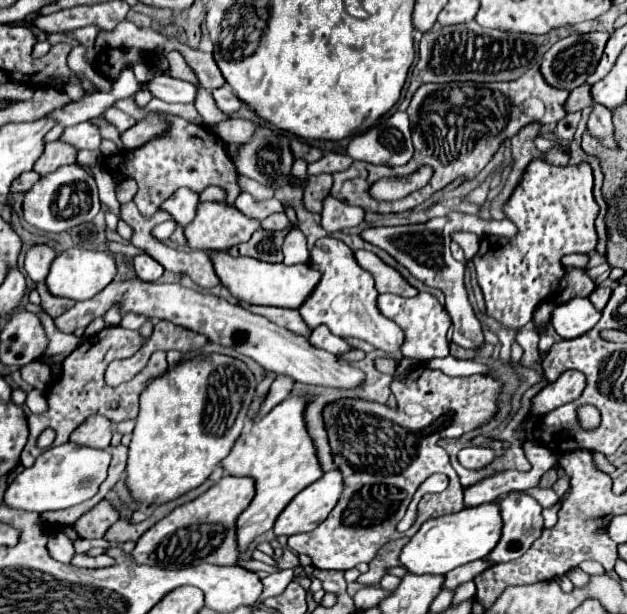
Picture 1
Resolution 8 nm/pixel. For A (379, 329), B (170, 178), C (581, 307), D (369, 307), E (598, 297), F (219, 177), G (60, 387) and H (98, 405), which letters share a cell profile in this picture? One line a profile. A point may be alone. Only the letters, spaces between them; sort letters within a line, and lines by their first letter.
A D
B F
C
E
G H

